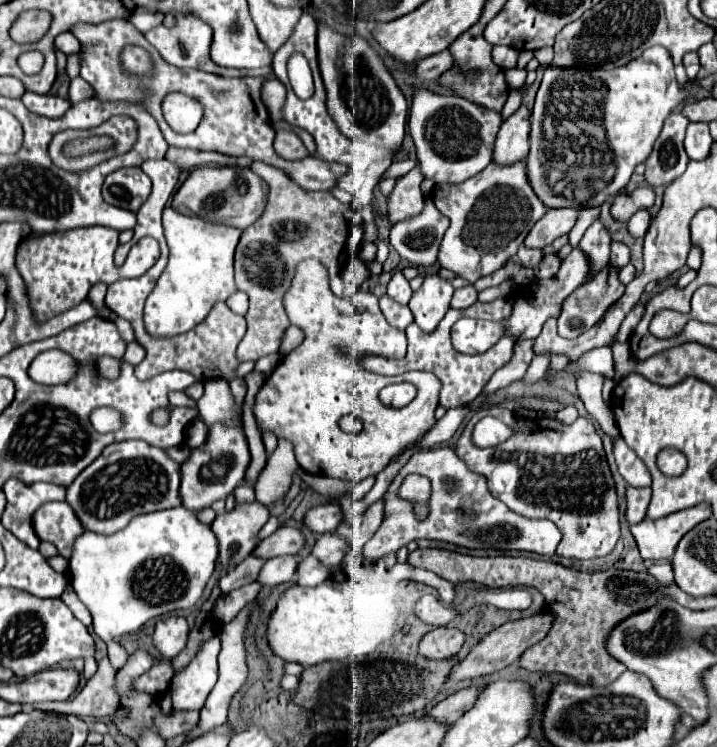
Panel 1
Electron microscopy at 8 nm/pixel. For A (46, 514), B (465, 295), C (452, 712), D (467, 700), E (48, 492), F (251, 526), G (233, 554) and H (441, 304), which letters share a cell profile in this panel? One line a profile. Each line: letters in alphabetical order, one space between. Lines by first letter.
A
B
C D
E
F G
H

